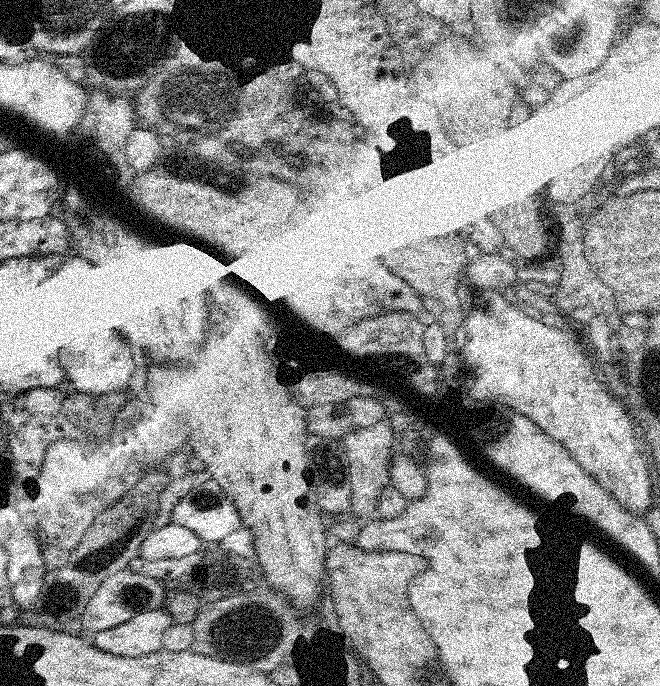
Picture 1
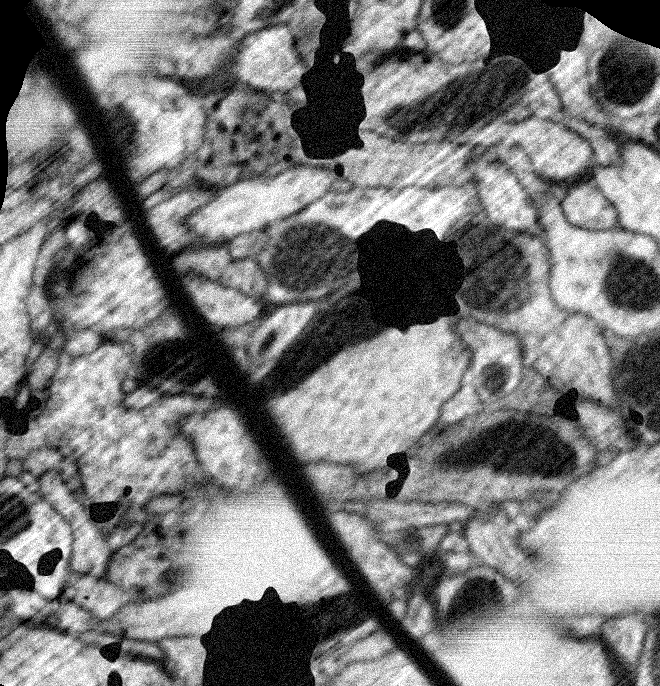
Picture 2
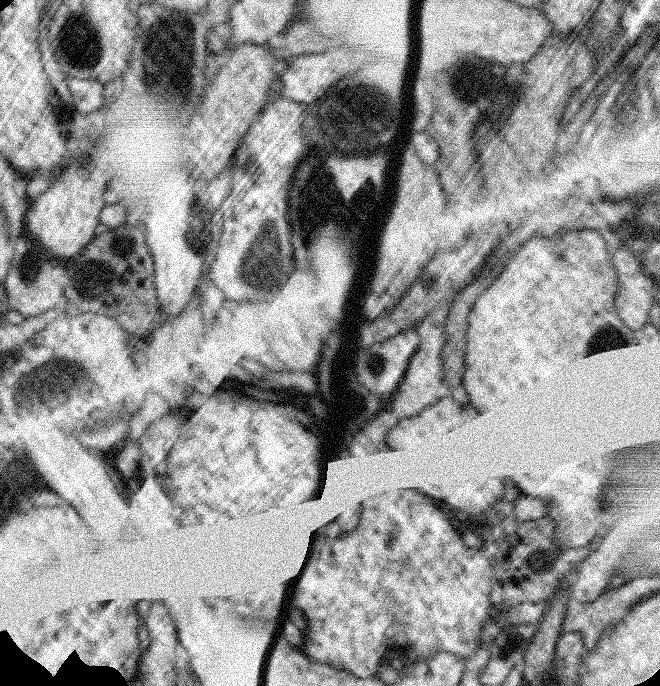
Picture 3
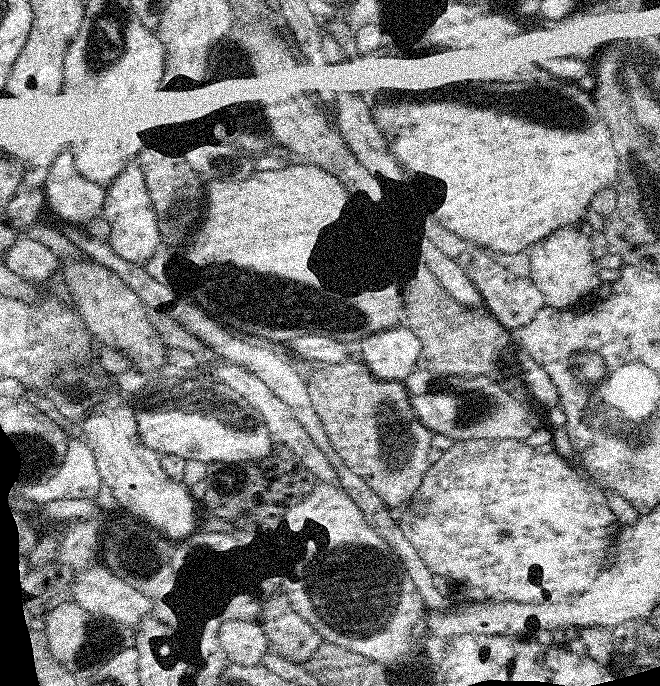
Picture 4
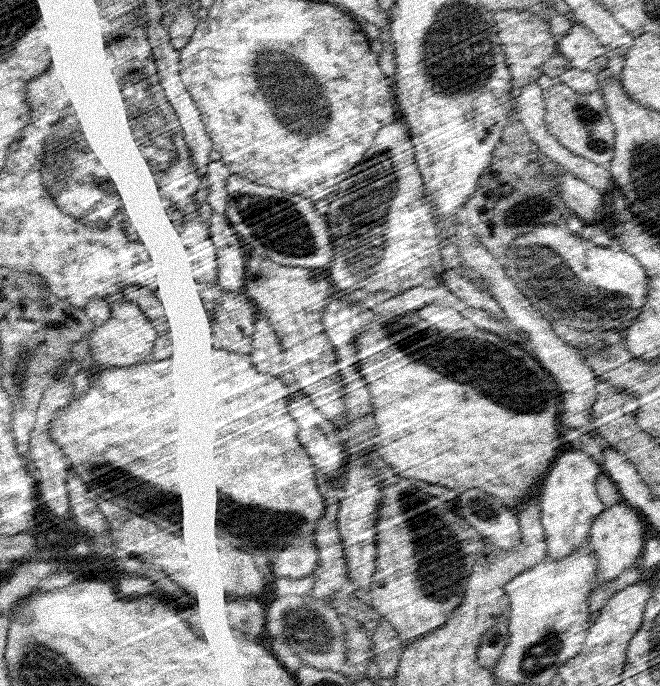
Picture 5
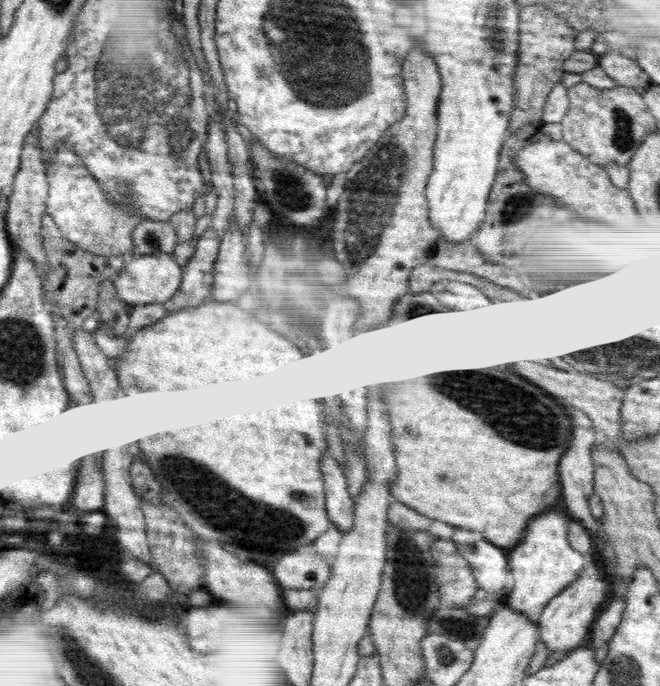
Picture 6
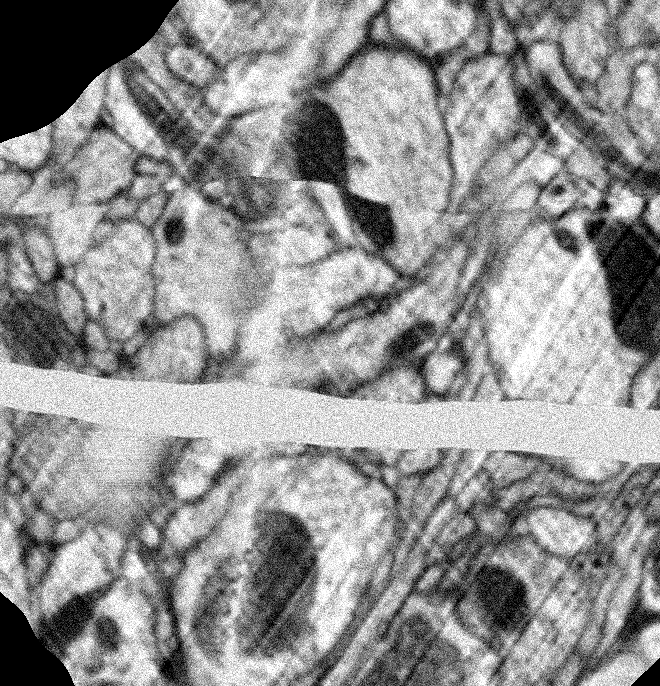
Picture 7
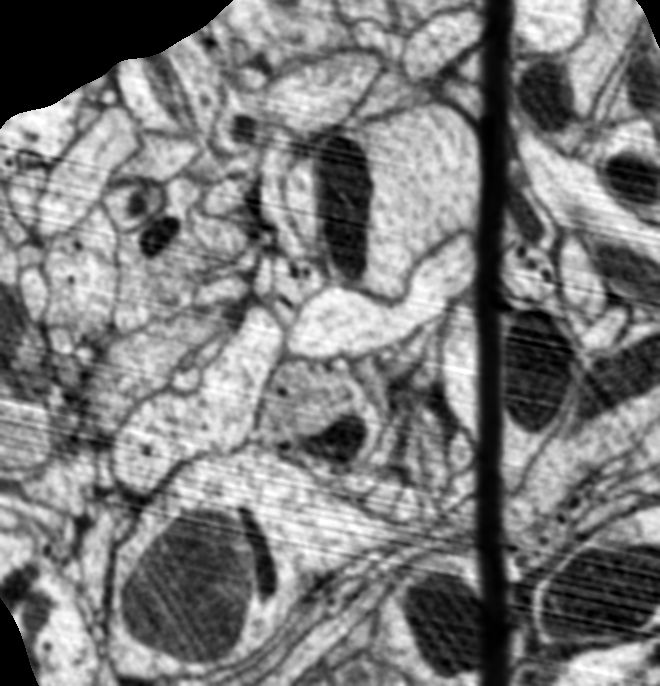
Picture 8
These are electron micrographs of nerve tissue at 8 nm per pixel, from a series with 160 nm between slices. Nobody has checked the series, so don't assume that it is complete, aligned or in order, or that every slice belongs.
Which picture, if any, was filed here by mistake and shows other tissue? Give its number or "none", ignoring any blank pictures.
1

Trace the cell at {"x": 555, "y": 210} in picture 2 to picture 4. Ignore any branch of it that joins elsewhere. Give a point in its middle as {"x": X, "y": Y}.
{"x": 109, "y": 69}

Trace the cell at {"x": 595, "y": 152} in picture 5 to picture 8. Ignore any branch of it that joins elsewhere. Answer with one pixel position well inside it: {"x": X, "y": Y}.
{"x": 81, "y": 270}

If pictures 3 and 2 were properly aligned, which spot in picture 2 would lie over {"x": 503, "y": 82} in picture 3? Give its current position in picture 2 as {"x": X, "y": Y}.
{"x": 557, "y": 436}

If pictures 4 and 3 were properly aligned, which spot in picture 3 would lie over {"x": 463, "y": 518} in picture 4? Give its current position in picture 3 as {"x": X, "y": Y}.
{"x": 235, "y": 425}

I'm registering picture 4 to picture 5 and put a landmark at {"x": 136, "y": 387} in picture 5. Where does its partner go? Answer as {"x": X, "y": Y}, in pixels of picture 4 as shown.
{"x": 534, "y": 207}

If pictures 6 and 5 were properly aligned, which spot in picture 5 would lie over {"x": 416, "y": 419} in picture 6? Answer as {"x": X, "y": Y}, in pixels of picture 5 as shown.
{"x": 421, "y": 398}

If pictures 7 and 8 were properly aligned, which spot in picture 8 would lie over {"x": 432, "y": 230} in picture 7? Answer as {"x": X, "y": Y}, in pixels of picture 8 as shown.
{"x": 410, "y": 286}

